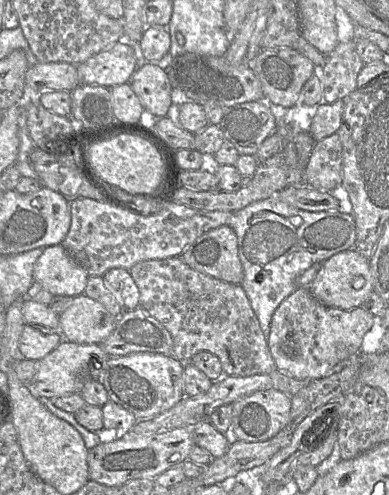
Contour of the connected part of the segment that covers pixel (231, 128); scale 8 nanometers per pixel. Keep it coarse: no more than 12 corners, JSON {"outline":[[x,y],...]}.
{"outline":[[262,99],[223,107],[218,126],[240,155],[276,130]]}

